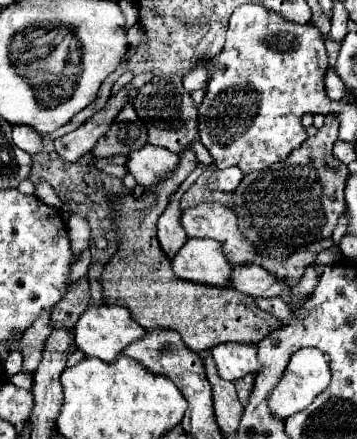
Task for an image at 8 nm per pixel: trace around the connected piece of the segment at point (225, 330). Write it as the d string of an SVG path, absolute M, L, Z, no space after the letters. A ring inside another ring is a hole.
M190 148L178 154L178 166L168 174L168 180L158 182L154 190L146 190L140 198L124 196L116 204L120 218L120 250L110 258L100 280L104 284L104 300L108 304L126 306L132 318L142 328L170 328L180 332L184 344L200 354L222 342L250 342L258 344L270 332L282 326L280 320L274 320L268 312L258 308L252 296L246 296L230 286L208 286L188 280L180 280L170 266L170 260L164 256L158 238L156 223L160 214L166 210L170 194L186 180L186 176L196 166L196 156Z

